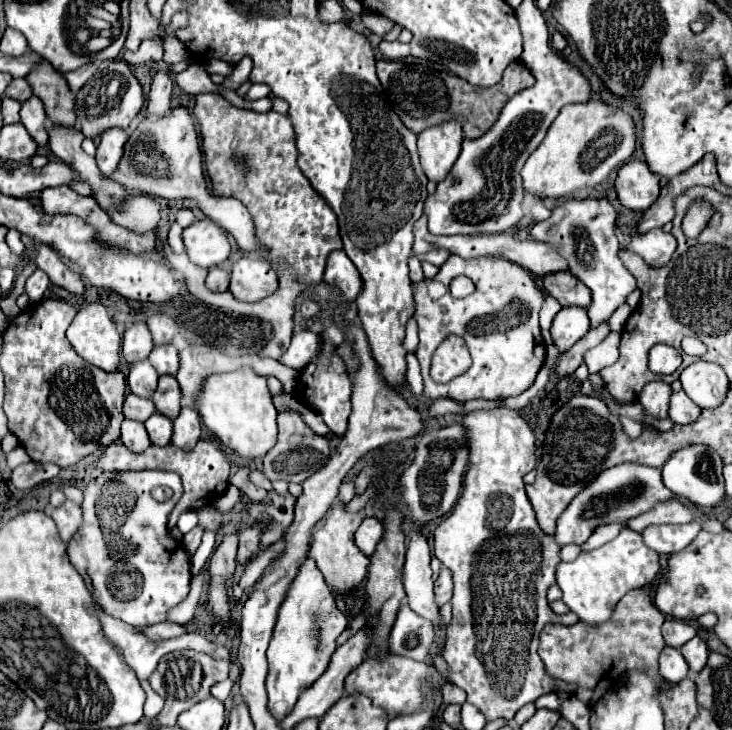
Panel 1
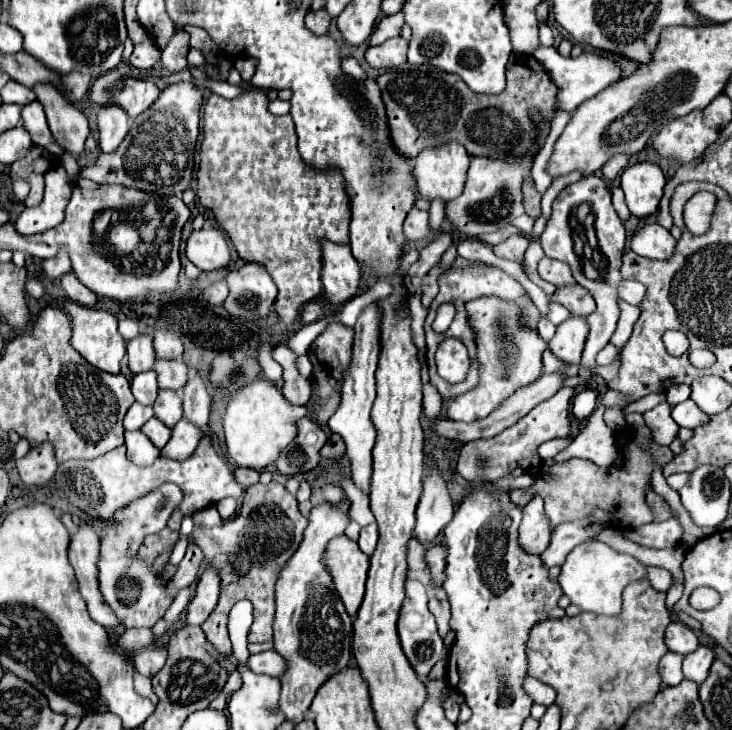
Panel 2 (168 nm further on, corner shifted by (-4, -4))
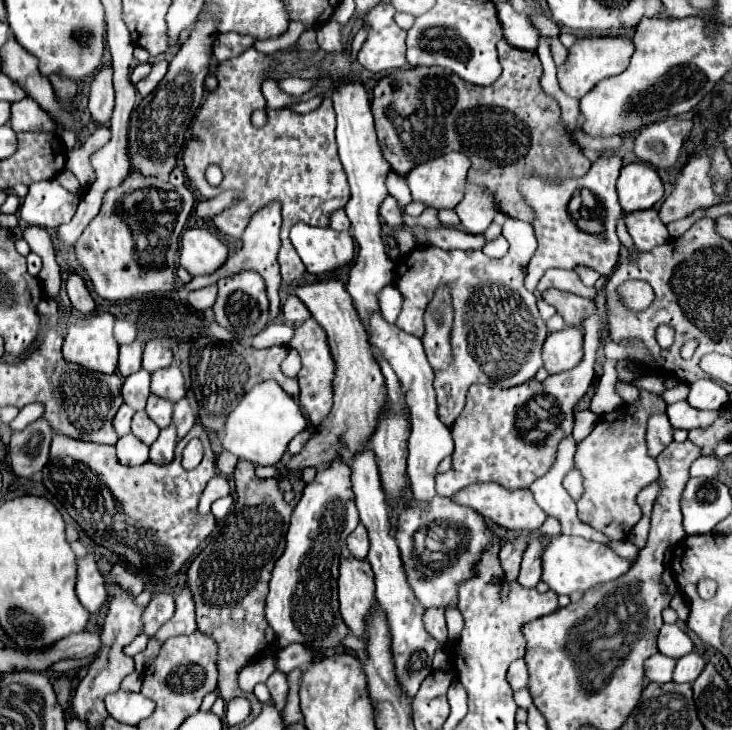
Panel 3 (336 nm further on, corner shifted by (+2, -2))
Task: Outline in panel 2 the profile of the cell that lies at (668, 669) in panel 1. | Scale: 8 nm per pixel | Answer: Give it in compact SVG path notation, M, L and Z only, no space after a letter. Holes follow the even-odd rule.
M666 653L660 661L660 675L662 675L662 681L666 685L678 685L682 679L684 679L684 673L682 673L682 655L678 653Z

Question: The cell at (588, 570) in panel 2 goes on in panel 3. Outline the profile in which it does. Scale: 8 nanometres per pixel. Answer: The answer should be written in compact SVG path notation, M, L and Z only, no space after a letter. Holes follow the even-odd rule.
M558 535L550 539L542 551L542 579L558 595L570 595L574 591L588 591L590 587L616 579L628 571L632 561L616 555L608 545L594 543L582 537Z

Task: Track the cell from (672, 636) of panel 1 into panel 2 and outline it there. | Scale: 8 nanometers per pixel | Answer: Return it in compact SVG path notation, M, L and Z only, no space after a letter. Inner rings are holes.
M672 621L666 629L666 637L664 637L664 643L668 647L668 651L674 651L674 653L680 653L680 655L688 655L690 651L698 649L698 637L694 635L694 631L680 623L680 621Z

